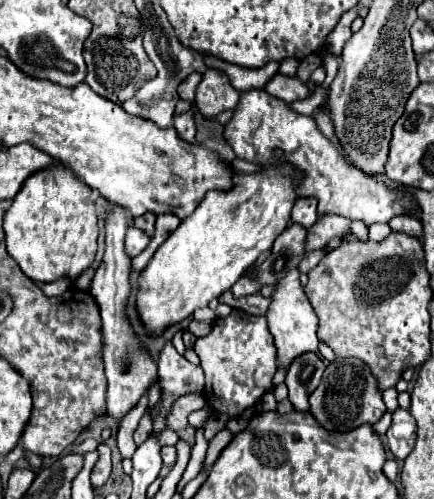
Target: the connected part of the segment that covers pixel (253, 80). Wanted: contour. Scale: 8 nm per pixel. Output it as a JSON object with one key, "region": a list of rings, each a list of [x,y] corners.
{"region":[[[204,54],[204,64],[208,68],[220,68],[228,74],[230,78],[230,84],[238,90],[238,92],[244,92],[244,90],[251,89],[263,89],[264,84],[278,72],[278,62],[268,62],[264,68],[258,68],[258,70],[250,70],[250,68],[242,68],[242,66],[234,66],[234,64],[228,64],[220,58],[214,58],[214,56],[208,56]]]}

